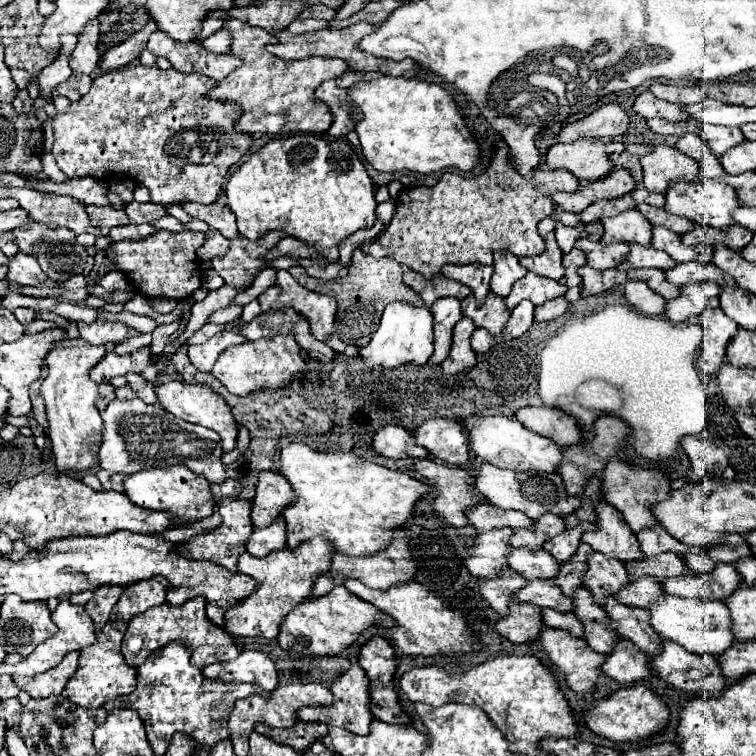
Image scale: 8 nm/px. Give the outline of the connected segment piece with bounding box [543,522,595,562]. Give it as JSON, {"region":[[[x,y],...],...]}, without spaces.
{"region":[[[583,522],[575,528],[569,528],[569,530],[563,530],[561,534],[557,534],[553,540],[547,540],[543,544],[543,548],[557,560],[557,562],[563,562],[563,560],[569,560],[569,556],[573,556],[573,552],[577,550],[579,542],[581,542],[581,534],[587,532],[587,530],[593,530],[595,524],[591,522]]]}

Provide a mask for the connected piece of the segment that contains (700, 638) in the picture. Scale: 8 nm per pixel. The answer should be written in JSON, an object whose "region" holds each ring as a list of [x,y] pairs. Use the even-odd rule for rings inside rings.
{"region":[[[661,594],[655,602],[649,604],[649,616],[653,630],[667,640],[681,644],[685,650],[695,654],[713,654],[719,656],[733,644],[733,634],[729,632],[729,610],[721,600],[697,600],[681,598],[671,594]]]}

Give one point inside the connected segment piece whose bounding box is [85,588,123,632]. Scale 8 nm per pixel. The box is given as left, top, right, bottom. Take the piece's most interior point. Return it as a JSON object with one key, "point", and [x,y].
{"point":[100,606]}

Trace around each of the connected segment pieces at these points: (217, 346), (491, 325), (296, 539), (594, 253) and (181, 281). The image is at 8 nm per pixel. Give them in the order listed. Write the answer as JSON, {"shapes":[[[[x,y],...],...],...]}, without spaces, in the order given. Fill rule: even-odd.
{"shapes":[[[[223,330],[199,346],[189,346],[189,360],[193,362],[193,366],[197,370],[211,372],[217,356],[223,350],[227,350],[229,346],[235,346],[235,344],[243,344],[243,342],[245,342],[245,338],[239,332]]],[[[493,292],[481,306],[477,306],[475,296],[469,294],[465,300],[461,300],[461,310],[475,322],[477,328],[487,328],[491,334],[499,334],[507,326],[511,316],[509,308],[505,306],[505,300]]],[[[289,442],[281,450],[281,470],[295,492],[295,502],[285,506],[281,516],[287,522],[287,548],[293,550],[301,542],[311,540],[313,536],[327,538],[333,548],[347,556],[369,556],[385,548],[391,540],[391,530],[403,526],[403,522],[411,516],[413,504],[429,492],[429,486],[411,478],[403,472],[393,472],[385,466],[367,462],[353,452],[321,452],[303,442]]],[[[579,238],[575,246],[587,254],[587,264],[597,270],[617,266],[621,260],[625,260],[625,256],[629,252],[629,244],[625,244],[625,242],[601,244],[601,242],[593,242],[589,238]]],[[[157,230],[155,234],[143,240],[121,240],[113,242],[107,250],[107,260],[113,270],[125,272],[133,282],[135,290],[147,298],[173,298],[183,300],[189,298],[193,290],[201,286],[201,264],[197,260],[197,248],[205,242],[205,234],[195,230],[171,232]]]]}

